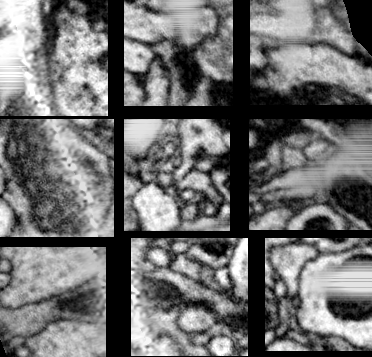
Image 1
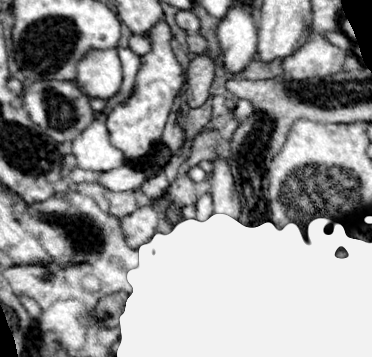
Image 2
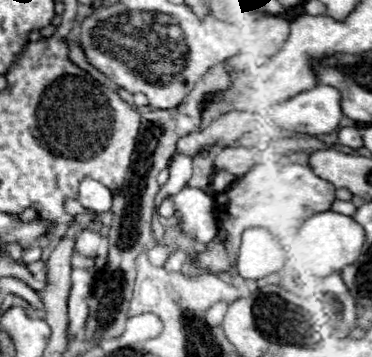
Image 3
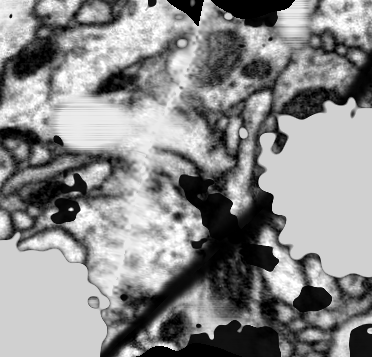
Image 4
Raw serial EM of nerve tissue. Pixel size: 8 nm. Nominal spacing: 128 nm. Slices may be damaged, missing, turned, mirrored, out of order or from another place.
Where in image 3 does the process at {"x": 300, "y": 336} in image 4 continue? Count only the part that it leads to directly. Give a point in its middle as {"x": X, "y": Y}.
{"x": 30, "y": 335}

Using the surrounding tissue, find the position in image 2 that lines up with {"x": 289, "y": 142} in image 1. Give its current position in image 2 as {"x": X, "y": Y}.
{"x": 91, "y": 206}

